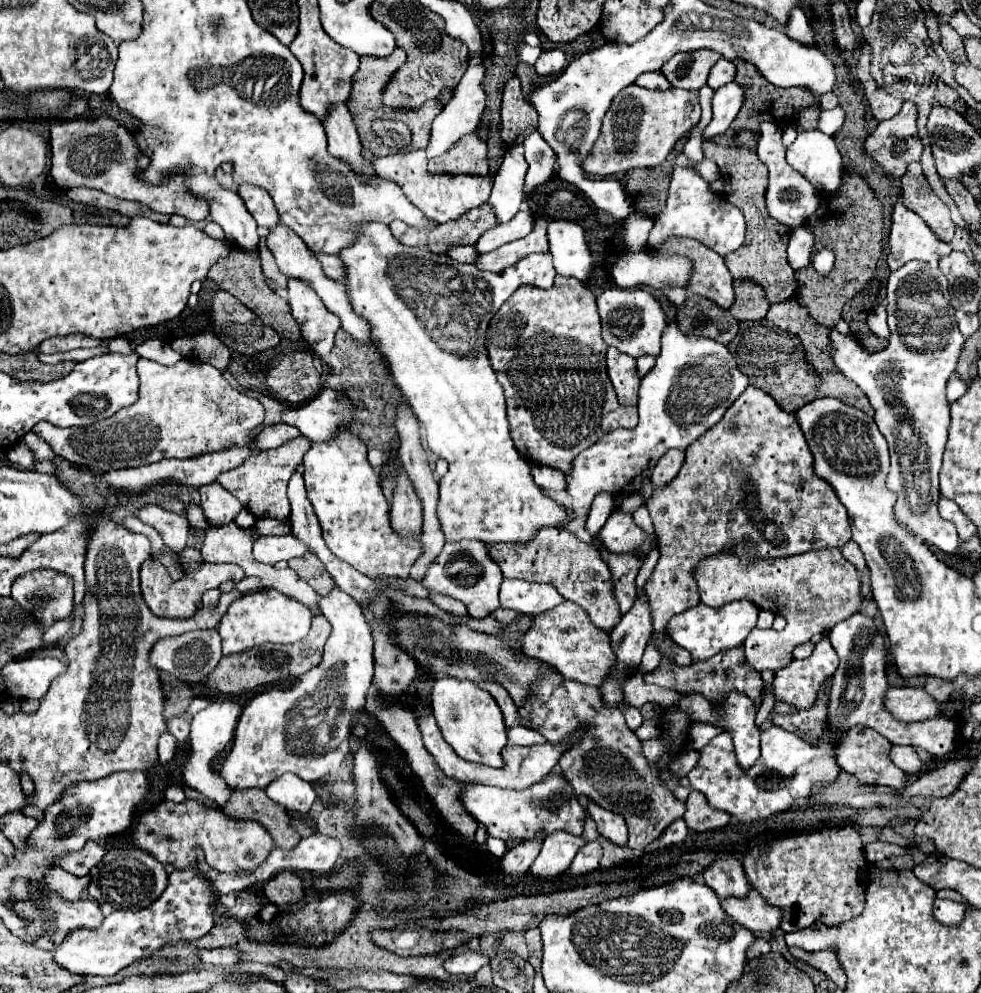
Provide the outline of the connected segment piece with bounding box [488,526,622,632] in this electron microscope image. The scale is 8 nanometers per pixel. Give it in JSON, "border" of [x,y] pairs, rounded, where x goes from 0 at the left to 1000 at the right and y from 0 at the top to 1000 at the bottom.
{"border":[[[557,530],[550,532],[548,540],[544,540],[544,544],[538,544],[536,548],[502,548],[497,554],[504,566],[512,572],[514,582],[563,588],[575,600],[575,604],[591,608],[610,632],[620,636],[634,622],[624,598],[624,580],[614,558],[603,548],[589,544],[583,536]]]}

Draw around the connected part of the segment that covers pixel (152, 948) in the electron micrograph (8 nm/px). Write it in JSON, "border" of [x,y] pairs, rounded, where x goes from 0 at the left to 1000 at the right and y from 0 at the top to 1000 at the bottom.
{"border":[[[202,868],[190,874],[177,874],[173,878],[173,890],[169,898],[151,914],[143,918],[112,918],[104,935],[100,937],[80,937],[65,945],[61,953],[55,953],[55,967],[71,979],[77,981],[100,981],[116,983],[133,971],[153,965],[159,957],[177,951],[181,947],[202,947],[214,939],[218,933],[218,910],[222,898],[216,888],[204,878]]]}

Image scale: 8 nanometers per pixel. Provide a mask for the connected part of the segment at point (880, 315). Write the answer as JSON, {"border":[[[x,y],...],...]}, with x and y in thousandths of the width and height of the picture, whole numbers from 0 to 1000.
{"border":[[[895,308],[885,318],[885,328],[895,340],[905,340],[907,338],[907,332],[905,332],[905,326],[903,326],[903,310],[901,308]]]}

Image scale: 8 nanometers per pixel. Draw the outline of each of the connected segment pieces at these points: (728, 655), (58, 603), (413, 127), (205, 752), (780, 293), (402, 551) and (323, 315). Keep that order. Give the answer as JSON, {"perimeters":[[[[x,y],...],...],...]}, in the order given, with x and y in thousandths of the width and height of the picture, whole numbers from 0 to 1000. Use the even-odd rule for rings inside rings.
{"perimeters":[[[[748,653],[748,655],[742,655],[742,657],[734,657],[732,661],[718,666],[717,669],[712,667],[699,672],[689,671],[685,667],[675,665],[673,671],[667,677],[663,677],[663,679],[656,681],[656,685],[661,689],[671,689],[675,693],[683,693],[683,695],[689,695],[693,699],[712,697],[718,703],[722,703],[724,707],[730,707],[732,703],[738,703],[746,695],[760,697],[765,703],[769,703],[773,707],[777,691],[779,691],[775,679],[769,677],[769,674],[760,669],[760,665],[758,665],[758,653]]],[[[33,574],[20,580],[12,590],[12,602],[37,622],[43,632],[51,632],[57,624],[65,624],[75,614],[75,584],[55,574]]],[[[404,48],[396,58],[371,56],[369,62],[367,62],[367,70],[361,77],[359,95],[357,95],[357,101],[353,105],[355,105],[355,109],[359,113],[361,125],[365,129],[367,143],[373,149],[381,149],[381,137],[385,137],[385,141],[389,141],[389,145],[402,145],[402,147],[406,147],[406,153],[426,151],[426,149],[434,149],[436,147],[440,121],[453,109],[453,105],[449,101],[434,101],[434,105],[430,105],[426,109],[420,109],[420,111],[398,109],[398,107],[389,105],[389,95],[393,91],[393,85],[400,81],[402,73],[412,62],[414,62],[414,52],[410,48]]],[[[214,707],[214,711],[206,717],[202,717],[198,723],[196,723],[196,735],[194,735],[194,763],[188,767],[188,773],[186,773],[186,779],[188,779],[188,785],[192,792],[196,792],[198,796],[206,798],[208,802],[216,804],[218,808],[222,808],[224,812],[228,812],[230,804],[232,804],[232,794],[230,790],[224,785],[222,779],[218,779],[214,775],[214,767],[220,759],[224,759],[230,749],[236,745],[239,741],[239,733],[241,733],[241,727],[243,727],[243,721],[245,721],[247,713],[239,707]]],[[[726,143],[718,145],[718,157],[722,161],[728,161],[734,169],[736,183],[738,183],[738,195],[740,201],[744,201],[748,207],[754,209],[760,222],[760,240],[758,246],[748,254],[740,256],[738,264],[744,276],[752,282],[769,282],[775,286],[781,294],[781,302],[785,306],[789,304],[799,304],[811,296],[813,284],[811,284],[811,274],[805,270],[801,262],[801,246],[805,240],[805,230],[799,230],[793,226],[783,213],[781,213],[781,181],[775,181],[775,161],[769,155],[769,151],[758,149],[758,147],[732,147]]],[[[349,435],[336,447],[318,447],[310,459],[310,489],[340,560],[377,582],[416,582],[430,548],[426,542],[408,544],[400,534],[387,483],[375,467],[373,449],[359,435]]],[[[296,282],[294,294],[298,316],[308,330],[308,340],[322,352],[324,359],[336,356],[340,338],[347,330],[345,318],[332,312],[320,290],[316,290],[310,282]]]]}

